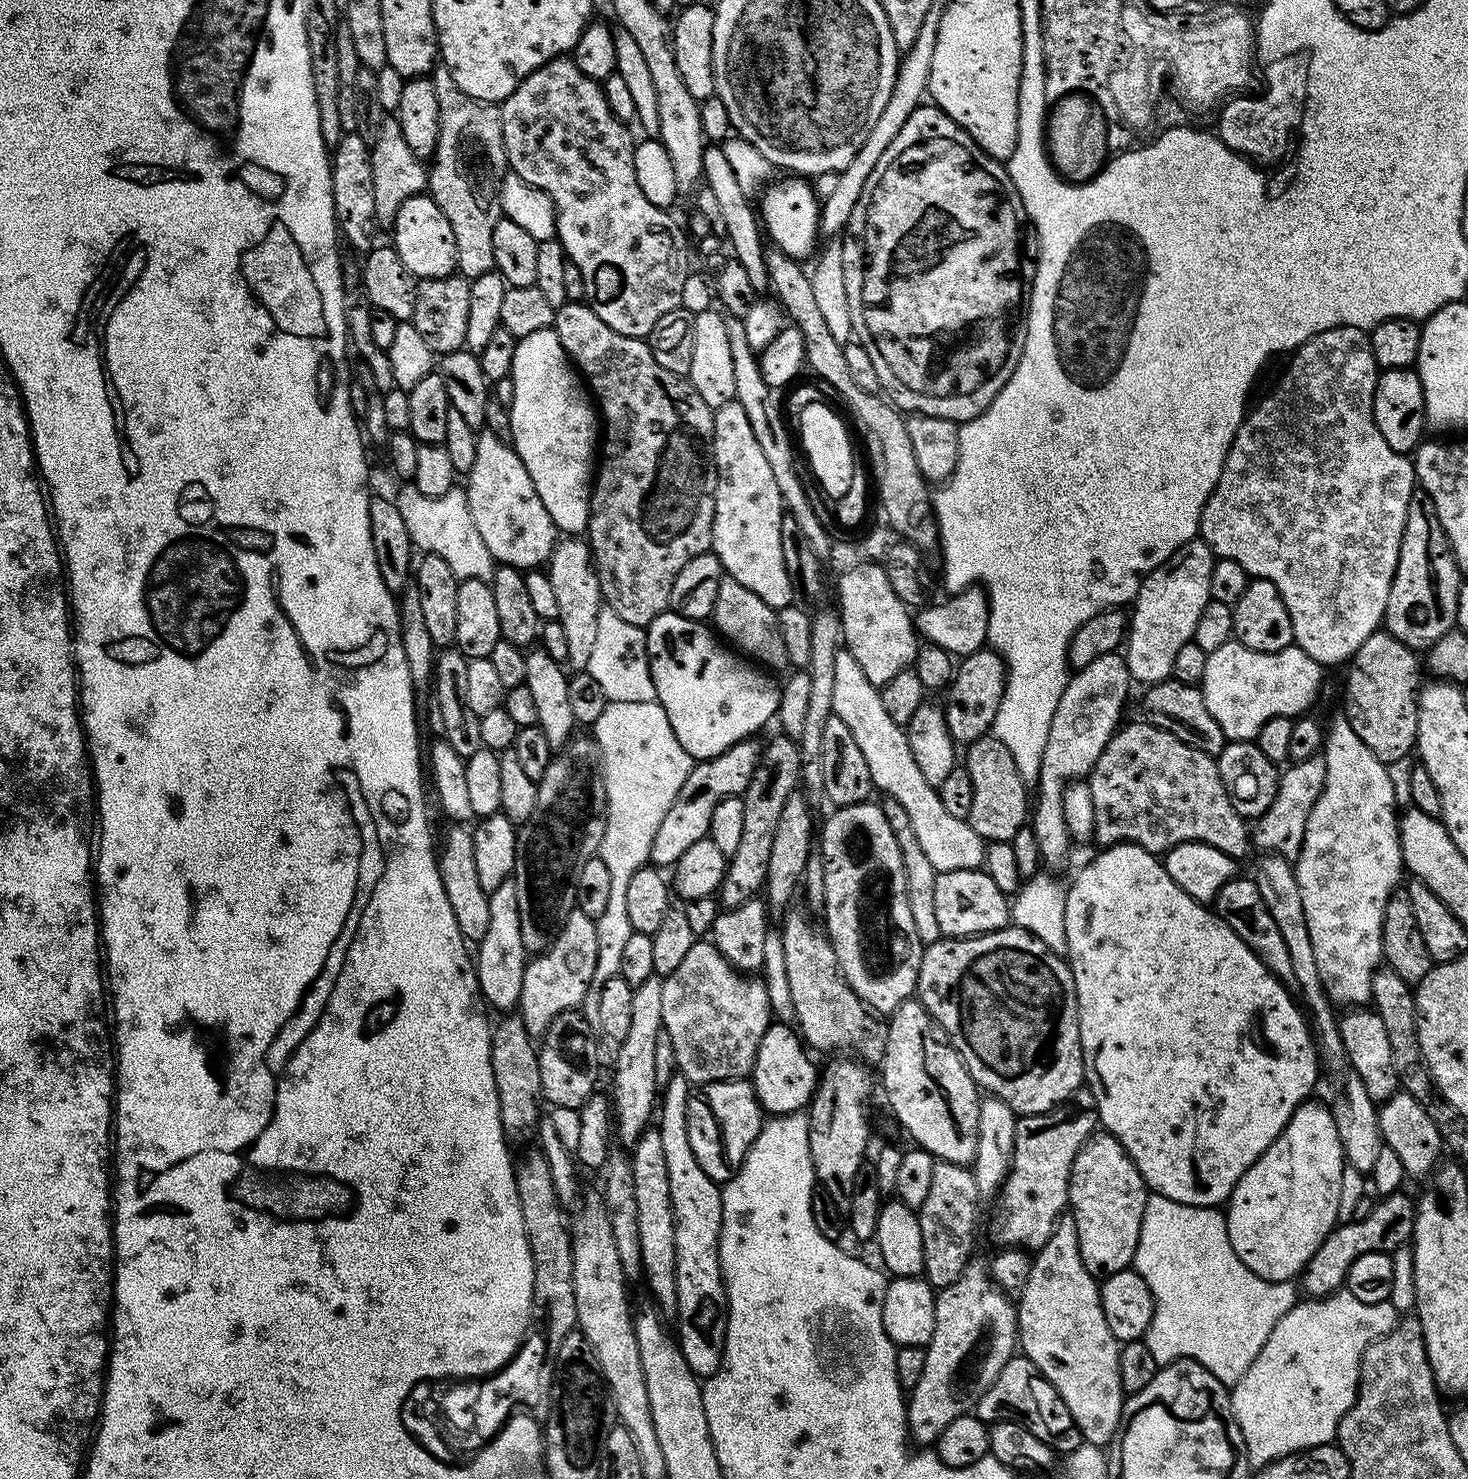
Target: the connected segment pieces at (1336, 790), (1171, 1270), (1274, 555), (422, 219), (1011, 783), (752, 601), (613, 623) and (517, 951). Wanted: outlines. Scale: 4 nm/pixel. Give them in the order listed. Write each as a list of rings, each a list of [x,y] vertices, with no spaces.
[[[1336,714],[1332,725],[1327,725],[1322,752],[1326,757],[1324,792],[1314,810],[1310,810],[1306,838],[1294,858],[1294,867],[1298,890],[1302,890],[1302,910],[1306,910],[1306,927],[1310,930],[1310,942],[1314,946],[1314,958],[1318,961],[1318,974],[1322,978],[1324,992],[1333,1005],[1364,1006],[1372,999],[1372,979],[1384,958],[1382,922],[1386,914],[1386,902],[1390,902],[1392,893],[1401,887],[1400,875],[1406,872],[1396,812],[1396,784],[1388,773],[1391,772],[1389,765],[1381,762],[1368,749],[1366,742],[1354,734],[1354,729],[1343,714]]]
[[[1149,1195],[1146,1214],[1142,1214],[1134,1267],[1146,1286],[1150,1286],[1150,1294],[1154,1298],[1156,1313],[1146,1337],[1154,1362],[1163,1366],[1176,1360],[1196,1360],[1225,1386],[1237,1384],[1242,1374],[1250,1370],[1250,1362],[1254,1362],[1254,1358],[1258,1358],[1258,1350],[1266,1346],[1266,1338],[1270,1338],[1270,1330],[1278,1326],[1278,1318],[1298,1303],[1298,1288],[1293,1281],[1284,1280],[1276,1284],[1272,1280],[1258,1278],[1258,1274],[1254,1274],[1254,1270],[1250,1270],[1246,1262],[1234,1254],[1228,1222],[1219,1207],[1186,1206],[1165,1196]]]
[[[1331,328],[1322,334],[1318,334],[1313,340],[1307,340],[1301,344],[1299,348],[1291,353],[1292,361],[1288,364],[1288,369],[1284,372],[1284,377],[1280,380],[1280,389],[1272,392],[1256,409],[1253,407],[1251,411],[1244,417],[1244,421],[1240,423],[1238,434],[1234,438],[1234,442],[1230,446],[1230,450],[1226,454],[1226,462],[1222,466],[1222,474],[1216,483],[1216,489],[1210,494],[1210,498],[1206,502],[1206,506],[1200,515],[1200,531],[1199,539],[1203,540],[1213,553],[1222,560],[1236,560],[1247,570],[1249,577],[1257,580],[1269,580],[1274,582],[1274,586],[1278,586],[1278,594],[1282,594],[1282,602],[1286,602],[1286,610],[1290,614],[1290,626],[1292,627],[1292,639],[1295,647],[1301,648],[1306,654],[1310,654],[1310,658],[1314,658],[1321,666],[1329,666],[1328,664],[1340,664],[1351,661],[1352,655],[1358,650],[1358,646],[1362,646],[1362,642],[1366,642],[1366,638],[1370,638],[1370,634],[1374,634],[1384,623],[1384,611],[1386,610],[1386,602],[1390,598],[1390,586],[1394,582],[1394,574],[1398,566],[1398,558],[1400,557],[1400,547],[1402,546],[1402,534],[1406,530],[1406,510],[1410,506],[1410,494],[1418,487],[1416,482],[1416,466],[1415,463],[1405,453],[1390,450],[1386,438],[1382,438],[1382,434],[1378,430],[1378,426],[1372,417],[1372,399],[1376,393],[1376,377],[1378,375],[1378,365],[1376,359],[1372,357],[1372,341],[1369,333],[1362,328]]]
[[[421,194],[406,198],[394,210],[396,216],[392,220],[391,247],[395,248],[398,258],[406,265],[406,270],[420,280],[430,278],[446,278],[457,271],[456,243],[454,230],[450,230],[450,222],[442,210],[432,201],[431,195]]]
[[[995,734],[980,736],[967,745],[962,756],[962,766],[970,774],[970,783],[974,786],[974,803],[970,806],[968,825],[986,842],[1006,844],[1011,842],[1018,830],[1026,827],[1030,816],[1030,800],[1028,804],[1029,785],[1024,783],[1022,774],[1018,774],[1018,766],[1010,750],[1002,746]]]
[[[726,578],[718,586],[718,598],[714,602],[710,620],[715,631],[733,649],[739,650],[745,657],[751,658],[757,665],[763,666],[765,669],[787,669],[789,663],[786,658],[786,645],[782,642],[782,630],[778,630],[776,613],[777,609],[766,606],[766,602],[762,602],[762,598],[758,598],[758,594],[754,594],[754,590],[746,590],[737,580]]]
[[[601,607],[598,614],[598,634],[594,637],[594,650],[590,653],[587,672],[602,685],[602,694],[609,702],[650,702],[656,691],[648,665],[648,638],[645,629],[618,618],[610,607]]]
[[[512,880],[502,882],[498,890],[487,893],[490,908],[490,926],[484,937],[478,942],[480,957],[474,960],[476,980],[480,983],[481,997],[489,1005],[500,1010],[512,1010],[519,1005],[522,994],[524,965],[530,956],[522,946],[522,926],[518,922],[518,890]]]

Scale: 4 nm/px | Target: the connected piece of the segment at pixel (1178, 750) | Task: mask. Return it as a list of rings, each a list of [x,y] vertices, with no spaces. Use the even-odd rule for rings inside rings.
[[[1127,724],[1116,729],[1106,750],[1102,750],[1098,762],[1088,773],[1088,792],[1080,788],[1084,786],[1073,782],[1062,794],[1062,814],[1066,817],[1069,841],[1073,845],[1084,844],[1093,832],[1100,846],[1137,844],[1147,852],[1167,854],[1174,846],[1197,840],[1199,844],[1209,844],[1222,850],[1222,854],[1243,858],[1250,849],[1250,828],[1244,825],[1247,824],[1245,817],[1234,810],[1226,794],[1226,786],[1222,786],[1215,759],[1174,738],[1174,734],[1162,730],[1157,724]]]

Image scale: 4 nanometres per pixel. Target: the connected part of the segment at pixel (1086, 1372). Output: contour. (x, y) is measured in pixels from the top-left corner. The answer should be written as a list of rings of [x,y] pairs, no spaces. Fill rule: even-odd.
[[[1070,1214],[1061,1215],[1046,1246],[1039,1248],[1032,1256],[1032,1269],[1016,1304],[1016,1330],[1019,1351],[1028,1356],[1030,1362],[1034,1362],[1041,1377],[1045,1376],[1052,1383],[1069,1418],[1076,1423],[1073,1424],[1075,1431],[1089,1444],[1111,1444],[1120,1425],[1126,1399],[1118,1366],[1121,1341],[1116,1340],[1114,1334],[1110,1334],[1110,1326],[1106,1326],[1106,1314],[1102,1314],[1100,1305],[1100,1284],[1097,1277],[1092,1276],[1086,1266],[1082,1266],[1082,1254],[1078,1250],[1078,1226]]]

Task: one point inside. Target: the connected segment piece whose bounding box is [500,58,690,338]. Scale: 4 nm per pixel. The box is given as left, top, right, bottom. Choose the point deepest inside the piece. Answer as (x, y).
(561, 137)

